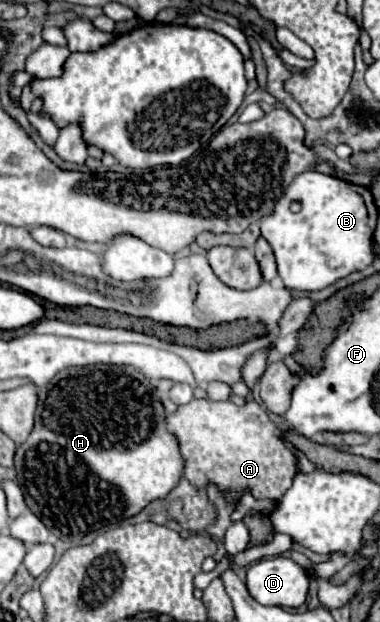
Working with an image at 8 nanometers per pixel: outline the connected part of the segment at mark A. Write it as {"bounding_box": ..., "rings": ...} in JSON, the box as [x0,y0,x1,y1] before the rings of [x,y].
{"bounding_box":[167,397,299,503],"rings":[[[247,397],[247,405],[237,407],[235,403],[227,401],[209,401],[209,399],[193,399],[187,405],[181,405],[173,415],[167,417],[167,429],[179,437],[181,453],[187,461],[185,465],[185,477],[189,483],[201,491],[209,483],[215,483],[227,503],[237,503],[245,491],[249,491],[255,499],[271,499],[279,503],[285,495],[285,491],[291,487],[295,475],[299,473],[299,463],[295,453],[287,447],[287,443],[281,439],[281,433],[277,425],[269,419],[265,409],[253,401],[253,397]]]}

